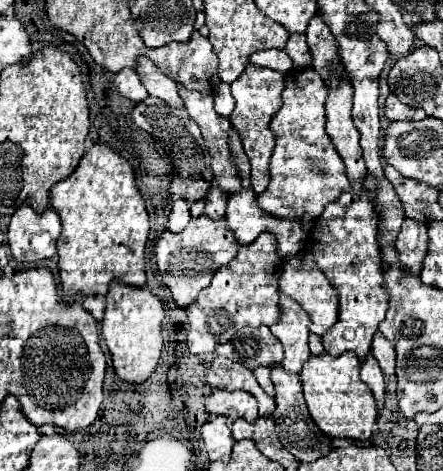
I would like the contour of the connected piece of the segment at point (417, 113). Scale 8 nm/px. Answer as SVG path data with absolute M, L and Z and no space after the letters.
M393 93L385 101L385 115L391 121L421 121L427 117L427 113L423 109L401 103Z

